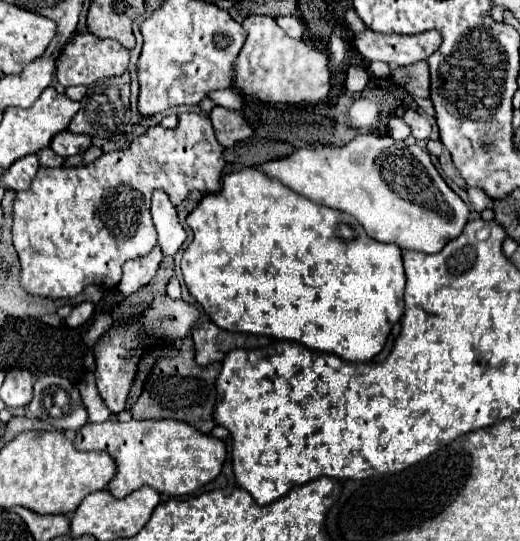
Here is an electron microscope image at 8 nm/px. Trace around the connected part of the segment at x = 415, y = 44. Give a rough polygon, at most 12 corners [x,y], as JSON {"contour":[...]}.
{"contour":[[436,30],[414,36],[356,36],[364,58],[392,68],[428,60],[440,48]]}

